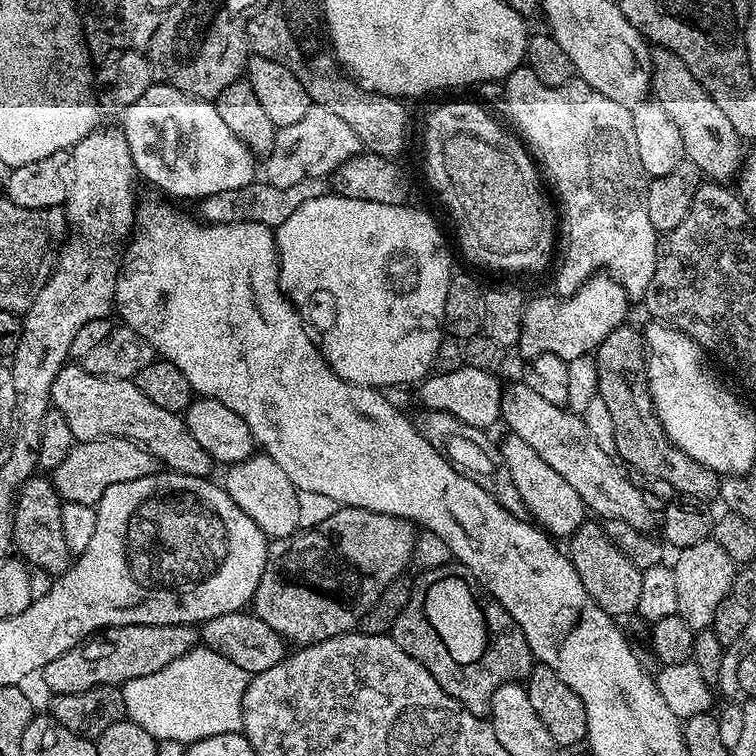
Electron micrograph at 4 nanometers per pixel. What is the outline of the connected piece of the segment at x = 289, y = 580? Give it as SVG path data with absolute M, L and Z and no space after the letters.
M337 507L326 522L269 547L268 561L250 601L254 615L296 646L345 636L378 602L382 590L401 579L417 535L410 520L365 508Z

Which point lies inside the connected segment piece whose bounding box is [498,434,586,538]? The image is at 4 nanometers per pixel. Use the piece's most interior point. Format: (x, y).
(554, 504)

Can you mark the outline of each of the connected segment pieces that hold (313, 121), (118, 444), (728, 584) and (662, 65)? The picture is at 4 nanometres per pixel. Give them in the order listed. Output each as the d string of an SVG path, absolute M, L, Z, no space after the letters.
M312 104L306 114L302 114L301 121L276 129L274 150L270 150L263 161L262 172L268 175L265 176L267 183L273 184L275 188L298 186L298 182L331 177L339 164L345 164L350 158L359 156L361 151L358 134L350 130L343 118L338 118L338 114L333 114L331 110Z
M101 438L73 443L62 462L50 472L50 481L61 501L70 504L95 505L110 486L118 482L130 482L134 478L154 476L158 472L156 457L133 440Z
M711 538L698 542L698 546L681 548L675 555L676 561L671 561L670 567L678 585L678 615L694 630L711 628L714 610L718 610L723 600L729 599L738 565Z
M656 48L652 52L652 62L654 67L651 93L655 103L660 104L662 110L666 110L666 114L670 114L674 121L674 127L682 137L686 159L694 162L701 177L709 181L723 185L735 181L739 177L740 166L746 155L746 144L740 139L738 130L730 126L726 113L716 105L714 98L710 98L710 94L706 94L702 82L698 82L698 78L690 74L686 62L682 62L678 54L665 48Z

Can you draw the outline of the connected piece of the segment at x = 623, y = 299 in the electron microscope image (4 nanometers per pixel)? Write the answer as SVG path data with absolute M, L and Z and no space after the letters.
M600 274L589 279L577 292L567 298L555 294L529 299L524 306L522 330L518 351L525 361L533 360L538 354L558 354L563 360L595 353L596 347L613 330L625 323L630 297L617 280Z

